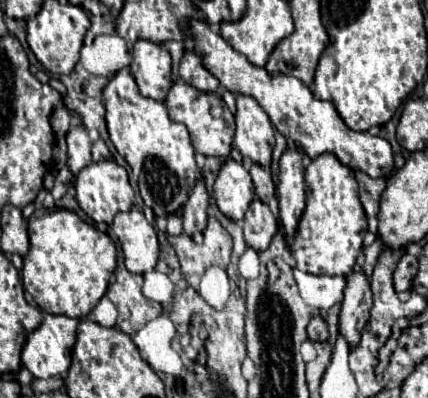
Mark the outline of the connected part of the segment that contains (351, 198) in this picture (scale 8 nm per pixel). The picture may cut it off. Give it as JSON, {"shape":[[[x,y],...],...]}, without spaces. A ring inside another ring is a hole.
{"shape":[[[334,153],[316,157],[306,167],[306,209],[298,231],[290,241],[290,251],[300,271],[312,275],[344,275],[348,277],[356,265],[362,239],[368,231],[368,219],[358,197],[354,171],[338,161]]]}

